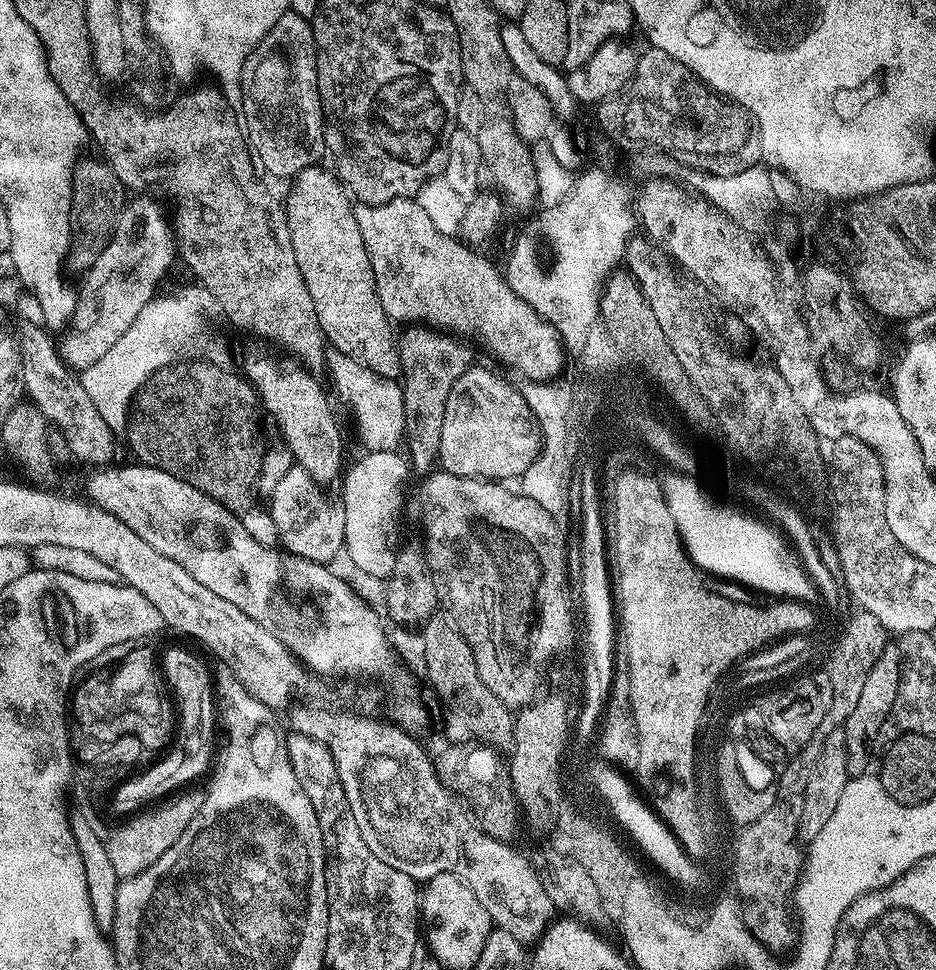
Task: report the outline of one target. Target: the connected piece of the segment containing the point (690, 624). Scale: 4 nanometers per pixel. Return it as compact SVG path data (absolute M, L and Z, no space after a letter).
M645 474L642 478L630 478L621 483L620 488L614 489L614 550L616 551L616 569L614 571L614 596L618 601L618 628L622 633L622 652L628 662L628 681L630 682L630 698L632 699L632 717L636 723L636 733L638 734L638 754L644 760L644 789L643 795L651 809L661 818L664 825L670 828L674 838L680 843L681 847L690 846L694 849L703 847L705 831L700 824L701 819L696 815L693 808L683 804L692 791L692 777L695 772L695 766L698 763L696 757L696 744L698 748L698 738L696 742L696 716L704 712L704 707L710 704L710 697L717 687L716 679L727 670L731 664L739 665L745 657L757 652L760 649L767 648L775 641L783 640L790 634L794 634L804 627L810 626L815 629L818 621L814 613L808 609L809 605L804 602L797 602L791 598L781 599L779 602L768 602L772 604L756 604L749 602L747 604L735 604L725 598L719 597L716 593L711 593L704 585L704 576L701 569L697 568L694 561L688 556L688 550L684 547L684 542L680 538L680 532L676 529L674 518L670 514L670 506L666 506L664 501L664 491L660 488L659 479L652 474Z

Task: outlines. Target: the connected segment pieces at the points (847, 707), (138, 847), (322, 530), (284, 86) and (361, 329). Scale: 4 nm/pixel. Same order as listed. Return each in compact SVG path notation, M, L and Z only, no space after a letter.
M858 610L856 614L850 614L848 632L843 636L844 640L840 643L840 648L833 655L832 662L832 682L834 682L834 705L829 706L825 717L819 723L820 732L839 731L850 715L854 714L854 709L858 706L858 701L862 698L863 685L866 683L867 675L874 662L882 655L885 646L889 643L890 636L887 629L882 626L880 620L874 614Z
M188 790L181 791L171 798L161 799L155 806L145 807L129 815L123 821L125 824L118 825L109 836L106 836L110 862L114 865L114 874L121 880L130 878L134 874L142 874L142 870L154 866L154 862L158 862L158 858L162 858L162 854L166 854L166 850L170 850L170 846L178 842L178 838L182 838L186 826L194 822L194 814L198 814L205 793L186 791Z
M293 466L291 470L282 477L282 482L275 486L270 495L270 511L272 513L271 531L276 532L279 547L285 552L294 554L298 558L306 558L310 562L318 562L319 564L331 565L332 559L336 555L341 555L344 552L344 521L332 509L330 501L324 497L325 489L314 483L310 478L310 474L306 474L306 470L302 470L299 466Z
M291 10L284 11L282 18L278 18L278 22L274 22L268 33L252 47L252 53L242 66L240 89L242 127L255 163L263 171L265 168L272 176L295 178L302 170L319 165L323 161L320 159L325 159L324 111L320 105L316 43L309 17L299 16Z
M302 200L294 204L286 204L288 225L290 226L290 242L294 242L294 258L298 258L298 270L302 270L302 278L306 282L306 290L310 290L310 298L314 298L314 314L318 314L320 331L324 333L327 343L332 344L340 352L353 356L357 365L369 368L382 380L399 381L402 376L398 340L392 336L393 321L388 319L386 310L382 310L382 302L376 293L376 279L368 251L362 240L362 230L358 230L356 214L346 212L350 222L342 220L342 212L316 212L302 214Z

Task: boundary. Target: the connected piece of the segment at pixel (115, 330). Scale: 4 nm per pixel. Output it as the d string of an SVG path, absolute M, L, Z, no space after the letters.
M129 199L124 207L120 209L120 217L116 220L116 228L112 232L110 242L102 250L98 262L89 268L83 277L84 285L78 288L76 298L76 309L72 314L72 319L63 333L64 341L59 341L58 347L60 355L64 358L64 363L73 370L83 370L94 366L126 330L142 314L142 306L146 306L152 301L152 297L157 295L160 279L168 272L168 267L172 264L172 258L177 255L177 247L174 243L173 229L170 227L169 217L164 217L164 212L152 200L132 200Z

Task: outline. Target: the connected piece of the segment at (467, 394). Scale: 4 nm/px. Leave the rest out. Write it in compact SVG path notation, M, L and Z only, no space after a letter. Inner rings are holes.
M478 364L471 365L454 382L446 398L437 456L439 465L443 471L460 477L474 476L486 480L491 475L505 476L508 468L525 463L522 454L524 460L526 456L534 460L539 457L542 440L536 437L530 426L526 406L520 400L517 389L510 386L500 374L498 376ZM506 436L512 448L511 454L506 454Z

